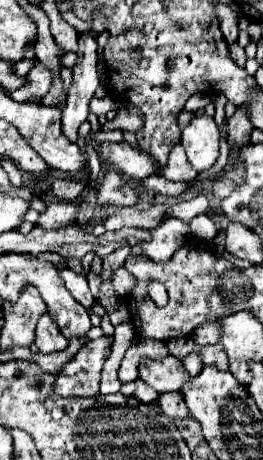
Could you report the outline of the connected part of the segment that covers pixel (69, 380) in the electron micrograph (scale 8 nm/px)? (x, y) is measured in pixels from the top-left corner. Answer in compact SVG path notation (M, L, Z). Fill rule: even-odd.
M102 336L82 346L56 374L54 392L58 396L96 396L100 370L112 344L112 337Z

